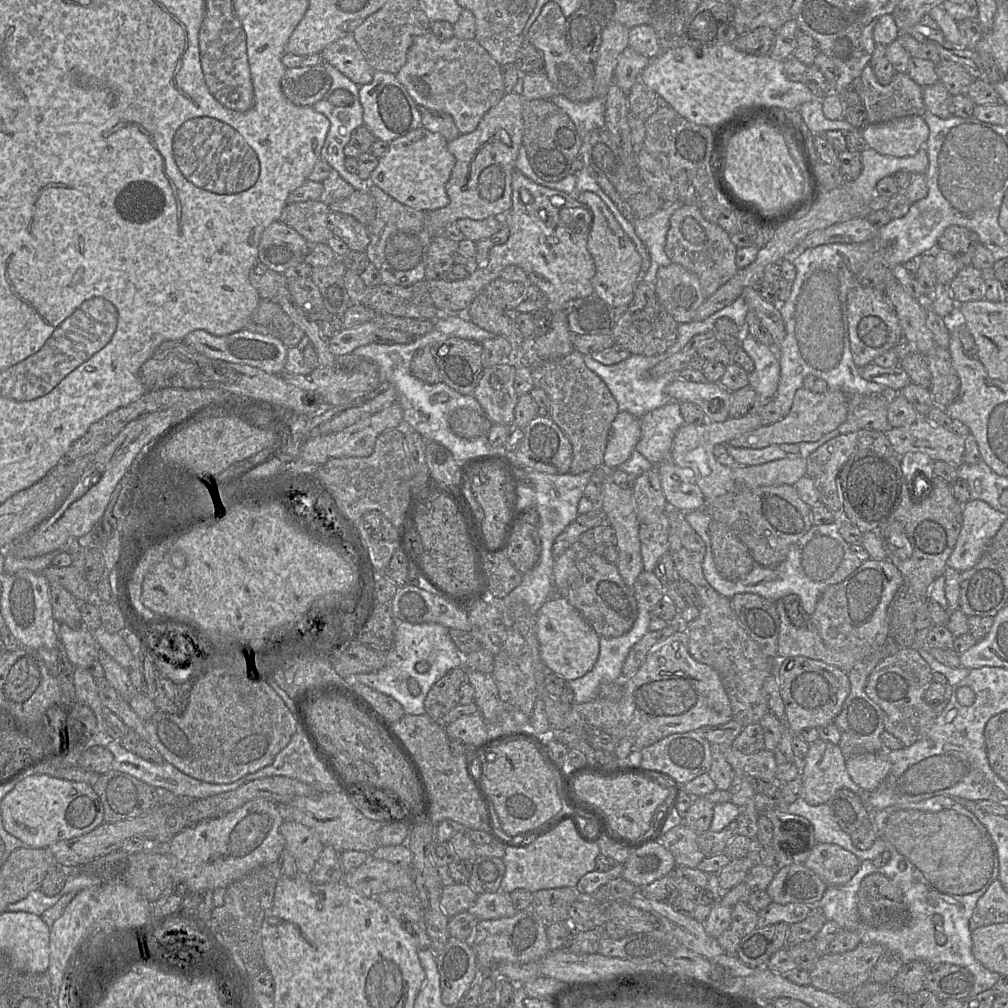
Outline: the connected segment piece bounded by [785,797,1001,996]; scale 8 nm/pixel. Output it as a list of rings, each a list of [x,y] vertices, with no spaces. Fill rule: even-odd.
[[[800,797],[787,806],[785,812],[807,819],[813,827],[813,836],[816,843],[839,845],[852,852],[862,861],[861,866],[850,881],[840,886],[828,886],[821,900],[817,902],[816,906],[822,909],[826,920],[835,921],[843,930],[857,932],[862,943],[880,944],[888,952],[898,954],[904,964],[913,960],[921,960],[930,966],[938,963],[950,963],[967,968],[974,978],[970,992],[971,996],[994,987],[1001,975],[984,967],[973,956],[970,918],[978,899],[990,884],[999,877],[999,858],[995,843],[973,812],[971,812],[971,820],[966,821],[956,821],[962,820],[962,817],[966,816],[952,809],[929,812],[893,805],[871,812],[871,818],[876,830],[876,840],[869,849],[864,851],[854,846],[851,836],[841,829],[827,804],[812,806],[803,797]],[[884,850],[888,850],[891,857],[885,865],[877,868],[872,863],[872,860]],[[875,872],[888,877],[901,889],[904,895],[904,903],[910,913],[909,921],[904,927],[899,929],[879,929],[868,926],[861,921],[857,908],[858,890],[862,880],[867,875]]]

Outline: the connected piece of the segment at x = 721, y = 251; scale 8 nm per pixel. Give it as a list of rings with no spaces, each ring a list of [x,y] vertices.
[[[698,203],[677,205],[670,217],[665,252],[672,263],[681,265],[697,275],[706,298],[713,295],[738,272],[735,262],[737,250],[726,231],[717,223],[703,217]]]

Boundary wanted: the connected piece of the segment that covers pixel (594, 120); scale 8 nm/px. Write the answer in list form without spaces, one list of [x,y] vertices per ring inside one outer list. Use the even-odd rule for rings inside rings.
[[[556,95],[551,101],[570,116],[583,143],[589,132],[606,129],[606,98],[574,102],[562,95]]]

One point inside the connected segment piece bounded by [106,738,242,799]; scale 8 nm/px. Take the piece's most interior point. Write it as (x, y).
(164, 775)

